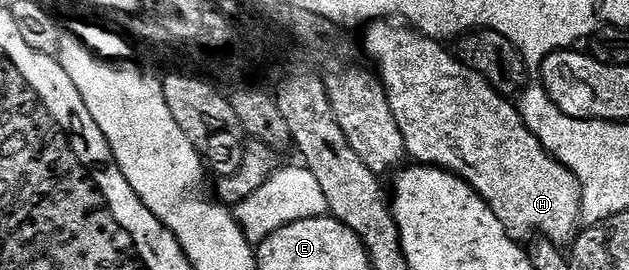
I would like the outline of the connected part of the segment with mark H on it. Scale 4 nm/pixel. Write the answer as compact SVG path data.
M393 19L371 20L365 25L366 44L364 40L365 55L375 64L376 75L381 80L388 102L394 111L396 122L400 126L400 134L404 134L404 142L406 143L406 151L411 157L415 156L418 164L428 164L435 168L445 168L448 172L455 172L464 182L472 185L475 192L480 194L480 198L484 198L484 202L496 214L496 218L500 218L500 222L504 226L506 233L519 242L526 242L529 236L534 236L537 232L543 232L548 239L554 244L569 245L575 239L576 233L580 228L582 219L582 187L580 182L572 175L564 165L559 164L555 160L554 155L544 150L544 146L536 138L536 134L532 132L524 122L522 115L518 113L517 107L507 97L497 92L481 74L476 73L470 68L469 64L464 64L459 57L449 52L446 48L441 48L437 44L434 36L425 36L413 26L407 26L402 22L395 22Z

